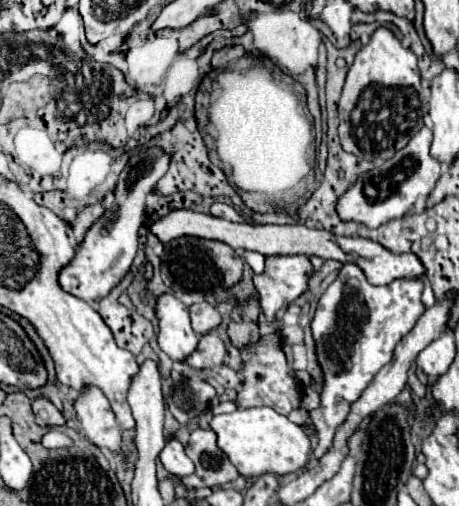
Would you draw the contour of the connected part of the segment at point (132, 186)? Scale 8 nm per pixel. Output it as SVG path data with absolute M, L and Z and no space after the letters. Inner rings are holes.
M143 148L139 154L133 154L127 166L121 170L115 186L115 204L105 210L101 218L87 230L81 244L77 244L75 258L59 270L59 286L81 298L81 300L99 300L115 288L121 278L129 272L131 262L137 252L137 232L145 220L145 198L155 190L161 176L167 172L173 154L163 148Z

